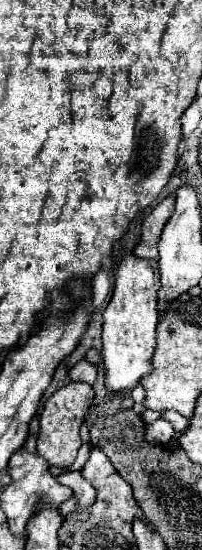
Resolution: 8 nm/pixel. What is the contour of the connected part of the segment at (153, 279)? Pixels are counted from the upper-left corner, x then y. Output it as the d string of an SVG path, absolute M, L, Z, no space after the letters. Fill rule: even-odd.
M125 256L117 266L115 290L109 306L103 312L103 368L105 368L105 390L123 392L133 390L139 380L151 372L151 358L155 352L155 328L159 322L157 292L159 292L157 264Z

